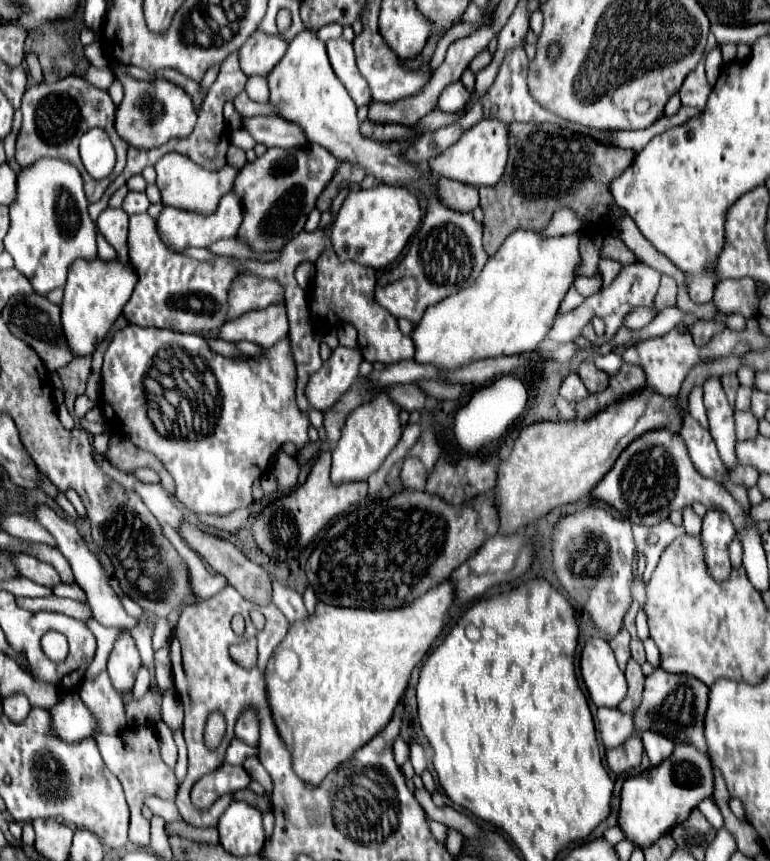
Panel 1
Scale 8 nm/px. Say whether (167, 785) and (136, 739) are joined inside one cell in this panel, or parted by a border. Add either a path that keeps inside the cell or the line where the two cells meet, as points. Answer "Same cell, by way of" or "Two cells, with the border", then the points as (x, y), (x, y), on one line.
Same cell, by way of (146, 765)

